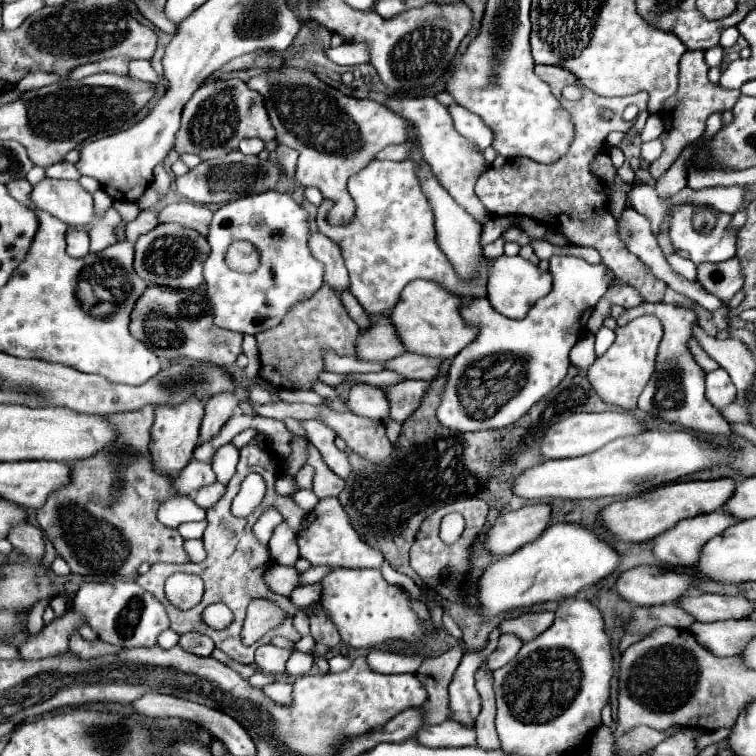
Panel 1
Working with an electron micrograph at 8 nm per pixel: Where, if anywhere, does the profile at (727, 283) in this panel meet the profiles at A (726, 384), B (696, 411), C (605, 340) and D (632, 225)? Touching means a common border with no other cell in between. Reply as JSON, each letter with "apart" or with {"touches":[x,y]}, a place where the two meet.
{"A":"apart","B":"apart","C":"apart","D":{"touches":[709,292]}}

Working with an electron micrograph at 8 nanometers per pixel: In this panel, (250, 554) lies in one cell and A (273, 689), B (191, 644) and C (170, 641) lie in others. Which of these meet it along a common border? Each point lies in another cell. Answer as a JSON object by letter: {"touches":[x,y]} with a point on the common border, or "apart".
{"A":"apart","B":{"touches":[201,632]},"C":{"touches":[174,631]}}

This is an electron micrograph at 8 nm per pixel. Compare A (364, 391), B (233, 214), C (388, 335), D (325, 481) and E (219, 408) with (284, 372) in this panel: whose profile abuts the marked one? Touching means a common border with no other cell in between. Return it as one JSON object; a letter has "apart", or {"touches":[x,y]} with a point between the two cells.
{"A":"apart","B":{"touches":[287,312]},"C":{"touches":[356,343]},"D":"apart","E":"apart"}

